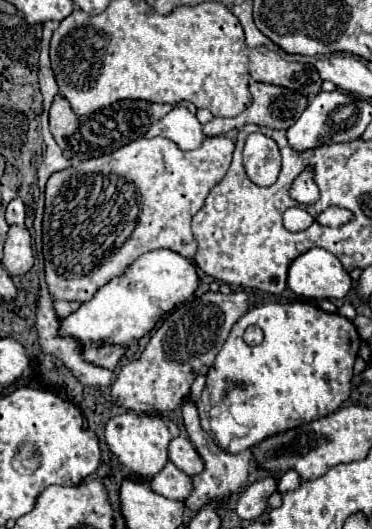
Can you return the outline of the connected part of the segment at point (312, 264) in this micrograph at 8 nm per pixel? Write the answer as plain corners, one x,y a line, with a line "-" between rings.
312,248
290,266
288,288
312,300
342,300
352,288
352,278
332,252

